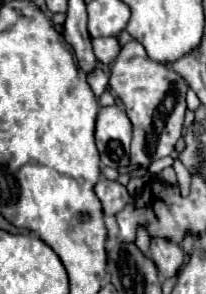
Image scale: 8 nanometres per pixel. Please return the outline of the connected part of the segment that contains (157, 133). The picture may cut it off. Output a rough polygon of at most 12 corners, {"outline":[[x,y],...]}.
{"outline":[[137,40],[109,84],[133,124],[129,164],[147,170],[181,138],[189,84]]}

